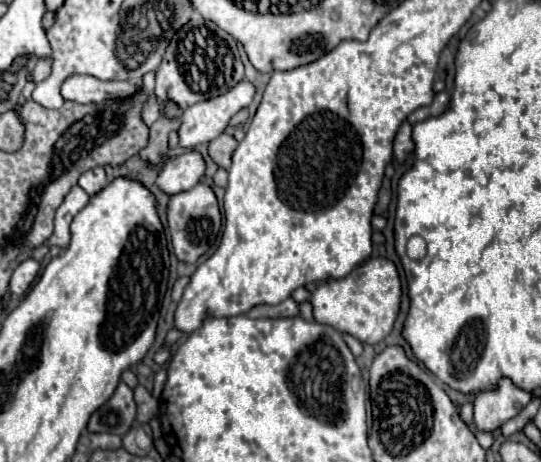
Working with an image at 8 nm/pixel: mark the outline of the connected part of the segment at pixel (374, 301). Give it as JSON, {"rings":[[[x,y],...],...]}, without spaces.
{"rings":[[[377,257],[357,265],[343,279],[331,279],[317,285],[317,289],[309,297],[309,303],[313,307],[313,317],[317,323],[331,325],[341,333],[357,337],[361,343],[367,341],[373,345],[379,343],[383,337],[387,337],[389,331],[393,329],[393,323],[399,313],[399,297],[401,297],[401,283],[393,261]]]}

